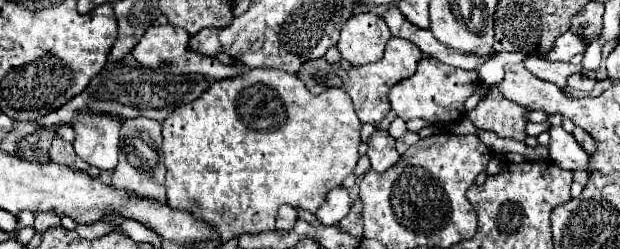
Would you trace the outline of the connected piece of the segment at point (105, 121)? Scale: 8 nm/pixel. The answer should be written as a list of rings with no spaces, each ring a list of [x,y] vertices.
[[[76,112],[72,130],[76,132],[74,150],[98,170],[114,170],[118,162],[122,120],[102,112]]]

